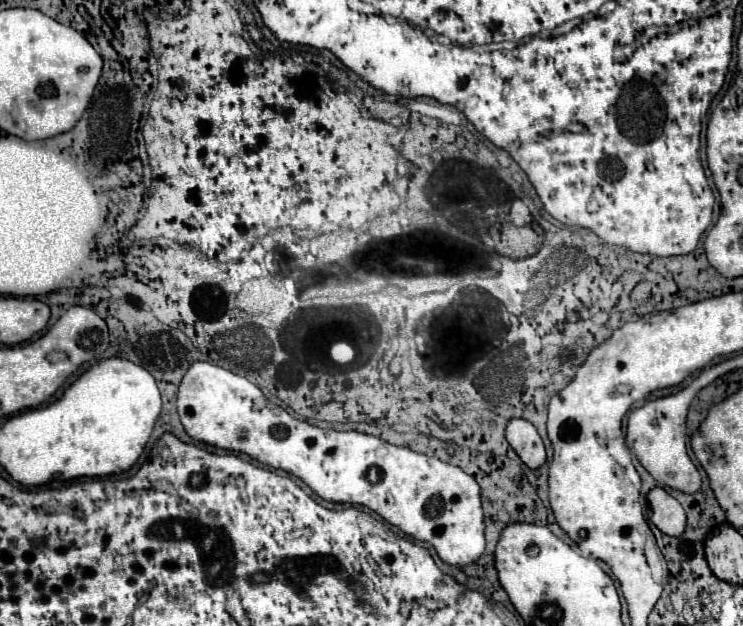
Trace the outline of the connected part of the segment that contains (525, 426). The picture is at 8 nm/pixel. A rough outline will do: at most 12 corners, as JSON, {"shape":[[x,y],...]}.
{"shape":[[512,419],[506,439],[522,463],[546,463],[544,443],[526,419]]}

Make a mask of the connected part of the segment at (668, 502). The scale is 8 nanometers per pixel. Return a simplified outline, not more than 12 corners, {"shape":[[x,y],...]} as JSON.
{"shape":[[656,487],[648,493],[650,521],[666,535],[686,529],[682,505]]}

